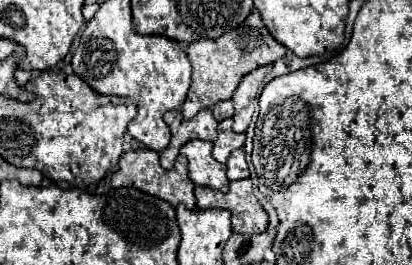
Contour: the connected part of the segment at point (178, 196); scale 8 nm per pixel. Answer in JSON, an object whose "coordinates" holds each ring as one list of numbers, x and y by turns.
{"coordinates":[[141,148,141,150,129,150,121,156,121,162,119,162,119,172,115,172,111,178,111,188,137,188,141,192,147,192,151,196,157,196,165,202,169,202,173,208,179,206,179,204,185,204,189,210,195,208,195,196,193,196,193,188,195,184,189,180,189,174,187,174,187,160,179,154,177,160,175,160,175,166,171,170,165,170,161,164,159,164,159,154,155,150,147,150,147,148]]}

